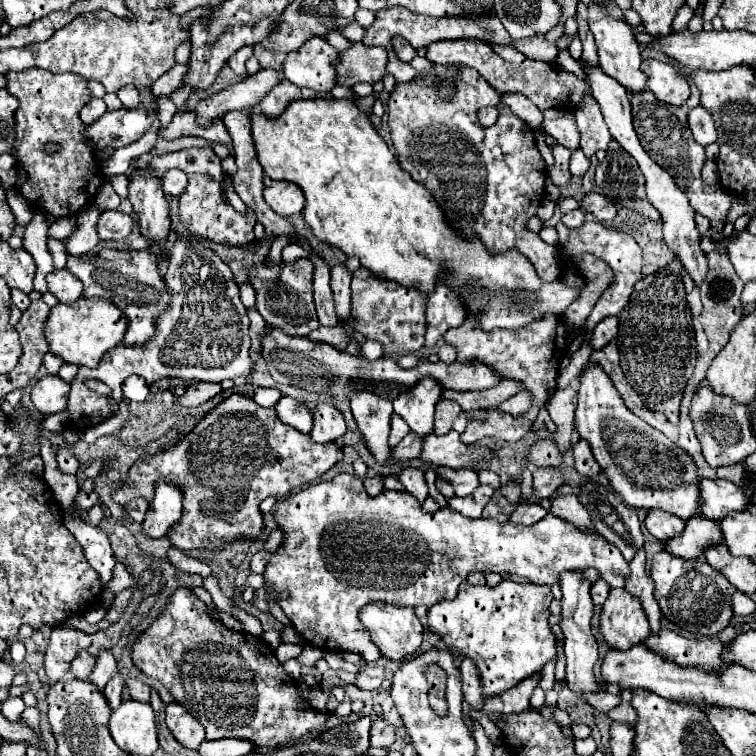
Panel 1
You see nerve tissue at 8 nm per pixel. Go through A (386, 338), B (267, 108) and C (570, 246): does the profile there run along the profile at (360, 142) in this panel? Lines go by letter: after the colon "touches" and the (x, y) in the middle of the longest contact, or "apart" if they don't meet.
A: touches (394, 281)
B: touches (285, 108)
C: touches (568, 282)

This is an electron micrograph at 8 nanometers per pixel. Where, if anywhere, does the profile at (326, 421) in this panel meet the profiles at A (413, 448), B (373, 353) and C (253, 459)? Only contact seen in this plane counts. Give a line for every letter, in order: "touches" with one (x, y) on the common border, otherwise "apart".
A: apart
B: apart
C: touches (322, 443)

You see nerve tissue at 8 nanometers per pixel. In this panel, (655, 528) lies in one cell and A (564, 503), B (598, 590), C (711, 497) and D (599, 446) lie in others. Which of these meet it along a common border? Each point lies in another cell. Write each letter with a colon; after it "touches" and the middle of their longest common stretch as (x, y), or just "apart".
A: apart
B: apart
C: apart
D: touches (668, 512)

